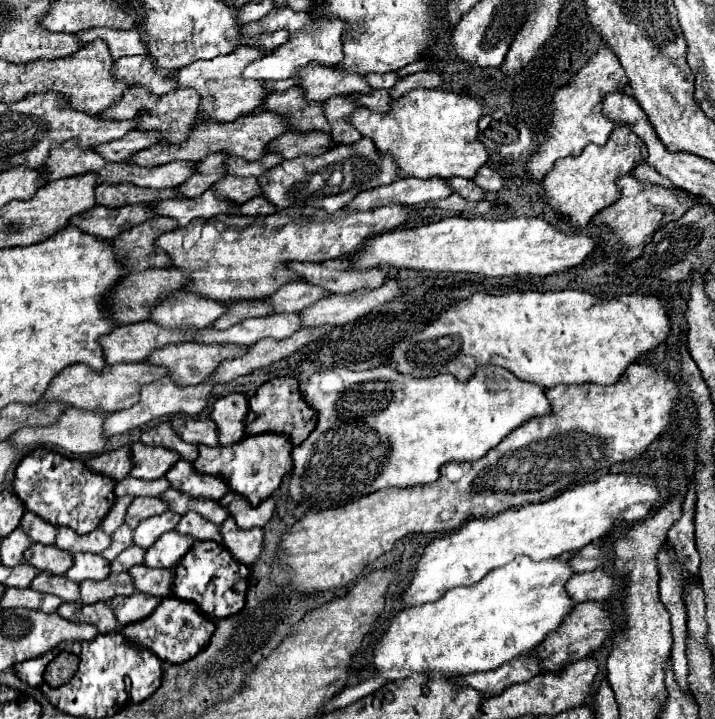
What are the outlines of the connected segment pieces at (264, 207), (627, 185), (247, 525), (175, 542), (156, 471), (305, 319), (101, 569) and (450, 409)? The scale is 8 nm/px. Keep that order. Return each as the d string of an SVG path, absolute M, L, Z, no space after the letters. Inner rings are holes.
M262 196L252 198L252 200L248 200L248 204L242 204L242 206L240 206L240 214L244 214L244 216L274 214L276 210L278 210L278 208L276 208L276 206L272 206L272 204L268 204L268 200L264 200Z
M632 172L618 178L618 188L620 188L620 198L618 198L614 204L610 204L608 208L600 210L600 212L592 218L592 222L594 222L594 224L600 224L600 222L602 222L602 224L608 224L608 226L618 234L621 245L624 245L624 249L622 249L624 255L626 251L636 248L637 246L640 246L641 253L642 244L648 244L648 240L652 238L652 234L654 234L658 228L662 228L664 224L668 224L668 222L680 218L690 206L696 204L696 200L684 200L686 194L680 192L680 190L668 190L668 188L662 188L662 186L642 184L642 180L638 180Z
M228 492L220 504L224 508L230 510L230 514L236 518L238 528L242 530L250 530L250 528L264 528L268 524L268 520L272 520L274 510L276 510L276 502L272 498L260 502L258 506L248 504L248 500L244 500L244 496L236 496L236 492Z
M176 530L160 536L152 548L146 550L144 564L150 568L174 568L180 558L192 548L192 536L180 536Z
M132 444L132 476L142 480L162 478L172 464L176 464L180 456L176 452L168 452L168 448L156 448L146 444Z
M388 280L388 284L368 290L356 290L352 294L330 294L322 298L314 306L302 310L302 324L304 326L344 326L354 324L356 320L364 318L368 312L376 310L380 304L392 302L402 296L402 288L398 280Z
M78 552L74 554L74 564L66 572L66 576L74 582L82 580L104 580L110 574L110 562L104 560L102 554L92 556L90 552Z
M494 364L480 366L468 382L460 382L450 374L412 378L396 372L392 366L378 366L364 372L328 368L310 376L302 392L318 412L318 424L314 432L292 450L294 470L290 476L290 498L298 504L310 504L312 508L336 508L348 504L350 496L358 498L382 488L408 488L434 482L442 464L450 460L478 460L524 422L550 414L550 402L542 386L520 382L512 372Z

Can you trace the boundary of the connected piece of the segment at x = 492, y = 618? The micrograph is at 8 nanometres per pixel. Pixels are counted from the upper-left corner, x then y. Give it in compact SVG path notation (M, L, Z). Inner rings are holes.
M516 556L512 564L498 568L496 572L488 572L480 584L470 588L452 588L444 598L436 602L428 602L416 608L404 608L392 624L398 628L388 628L384 638L374 648L374 666L376 672L388 680L408 678L420 672L442 672L446 676L458 674L474 674L484 670L494 670L500 664L508 662L514 656L528 654L536 646L540 646L550 632L564 624L564 616L572 612L576 602L568 596L564 584L572 578L572 566L568 566L566 556L558 556L552 560L528 560L528 556Z

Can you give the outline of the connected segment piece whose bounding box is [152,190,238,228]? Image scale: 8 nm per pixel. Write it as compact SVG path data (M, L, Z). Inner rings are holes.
M206 190L198 198L162 200L152 204L152 208L158 216L170 216L180 224L180 228L184 228L190 220L196 220L196 218L210 220L212 216L218 216L218 214L234 214L238 206L234 206L230 200L220 200L214 190Z

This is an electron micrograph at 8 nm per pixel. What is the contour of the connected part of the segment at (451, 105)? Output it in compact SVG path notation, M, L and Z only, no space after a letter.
M442 88L436 90L412 90L394 102L394 108L386 114L358 108L350 122L362 134L374 140L380 152L394 156L402 176L414 178L474 178L476 170L488 160L488 152L482 142L476 140L476 122L484 114L482 98L456 94Z

